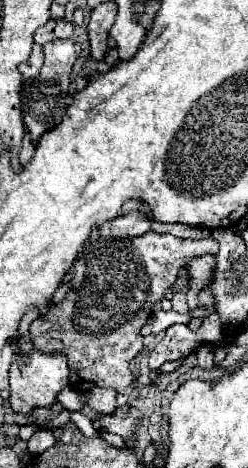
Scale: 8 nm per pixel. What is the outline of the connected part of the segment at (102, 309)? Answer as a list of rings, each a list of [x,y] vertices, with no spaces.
[[[153,230],[137,238],[111,240],[91,234],[75,260],[71,288],[63,302],[55,306],[59,312],[47,312],[33,320],[31,342],[45,354],[63,352],[69,358],[73,388],[85,393],[95,386],[105,386],[121,392],[133,382],[129,362],[143,348],[139,332],[153,312],[153,304],[163,298],[165,290],[191,260],[205,254],[215,256],[217,252],[219,244],[213,238],[181,240]]]

